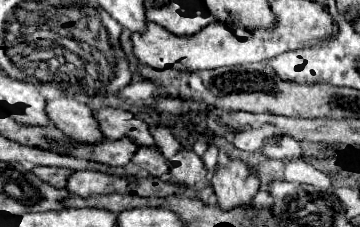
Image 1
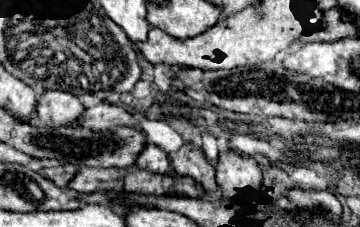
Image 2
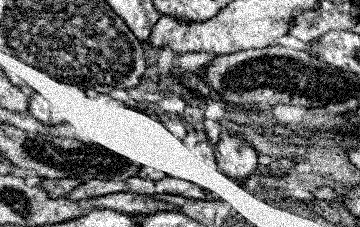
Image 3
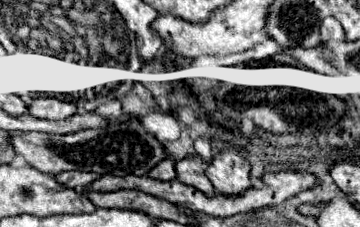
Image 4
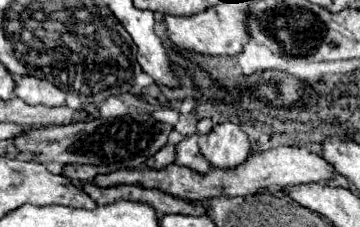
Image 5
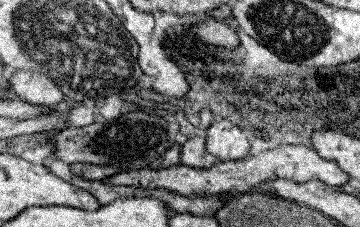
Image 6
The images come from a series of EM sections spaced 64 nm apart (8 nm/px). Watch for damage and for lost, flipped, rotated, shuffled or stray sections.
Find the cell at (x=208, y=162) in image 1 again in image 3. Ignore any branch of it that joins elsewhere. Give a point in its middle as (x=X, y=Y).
(x=213, y=128)

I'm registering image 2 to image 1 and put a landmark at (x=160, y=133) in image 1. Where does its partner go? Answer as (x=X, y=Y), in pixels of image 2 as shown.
(x=161, y=129)

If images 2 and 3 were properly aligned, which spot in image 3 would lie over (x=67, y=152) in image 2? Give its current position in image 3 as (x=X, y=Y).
(x=62, y=164)

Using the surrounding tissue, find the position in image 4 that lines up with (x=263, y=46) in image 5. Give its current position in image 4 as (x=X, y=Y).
(x=264, y=39)

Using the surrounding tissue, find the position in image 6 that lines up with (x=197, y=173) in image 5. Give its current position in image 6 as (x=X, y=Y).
(x=199, y=174)

